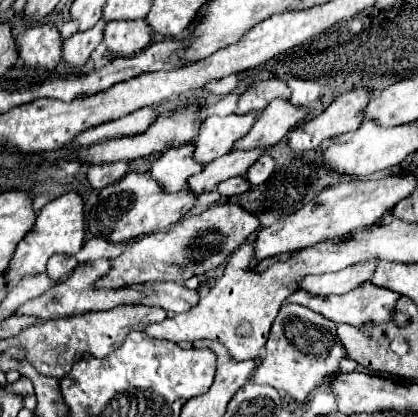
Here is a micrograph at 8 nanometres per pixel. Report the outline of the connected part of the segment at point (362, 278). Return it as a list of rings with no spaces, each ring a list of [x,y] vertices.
[[[367,262],[367,264],[355,264],[349,266],[341,272],[333,272],[333,274],[321,274],[321,276],[305,276],[299,284],[301,290],[309,292],[311,296],[331,296],[331,294],[345,294],[353,288],[357,288],[359,284],[371,280],[373,276],[373,268],[377,266],[377,262]]]

